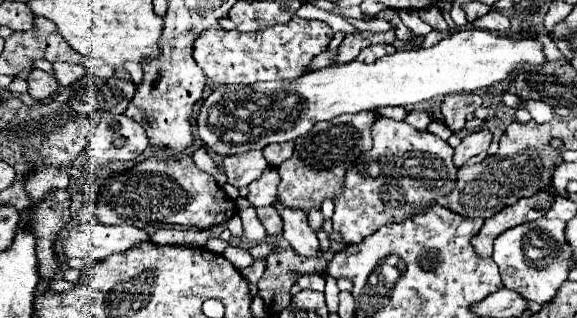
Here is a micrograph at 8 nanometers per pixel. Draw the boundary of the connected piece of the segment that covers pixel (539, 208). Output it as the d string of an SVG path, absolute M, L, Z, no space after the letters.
M538 191L532 197L518 199L514 205L504 207L502 211L498 211L496 215L492 215L490 219L484 221L482 229L472 239L474 251L478 251L478 255L482 255L482 257L492 257L492 243L500 233L504 233L506 229L516 227L520 223L540 219L552 207L554 199L556 197L552 193Z

